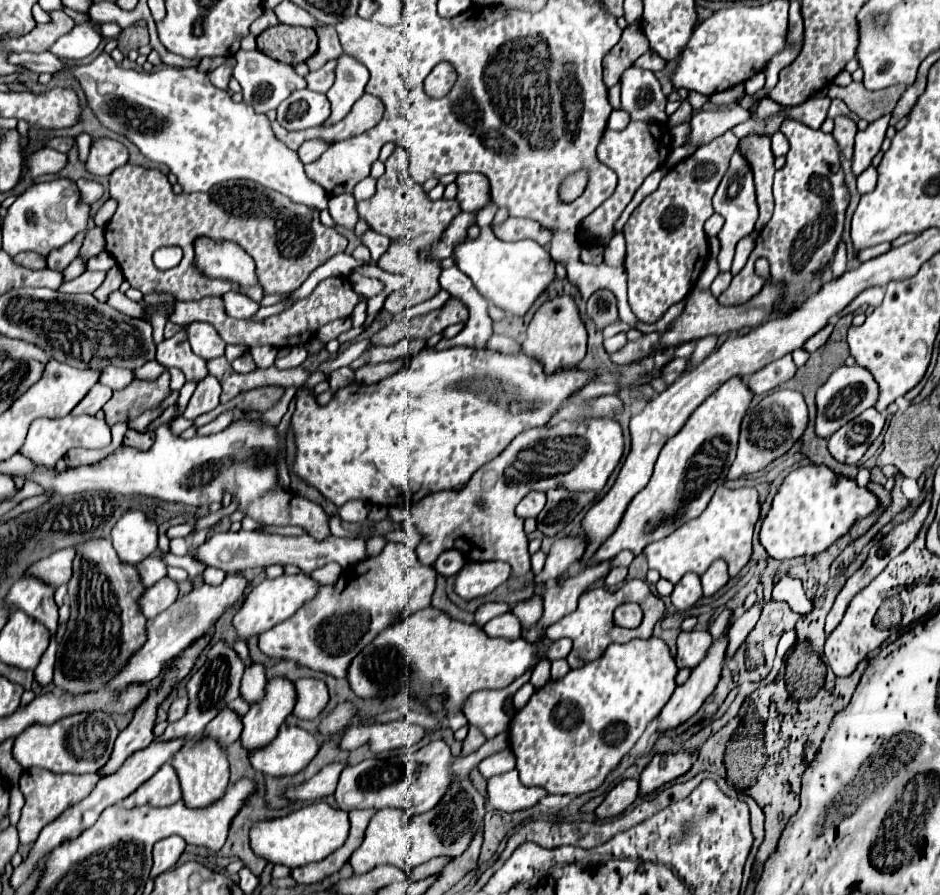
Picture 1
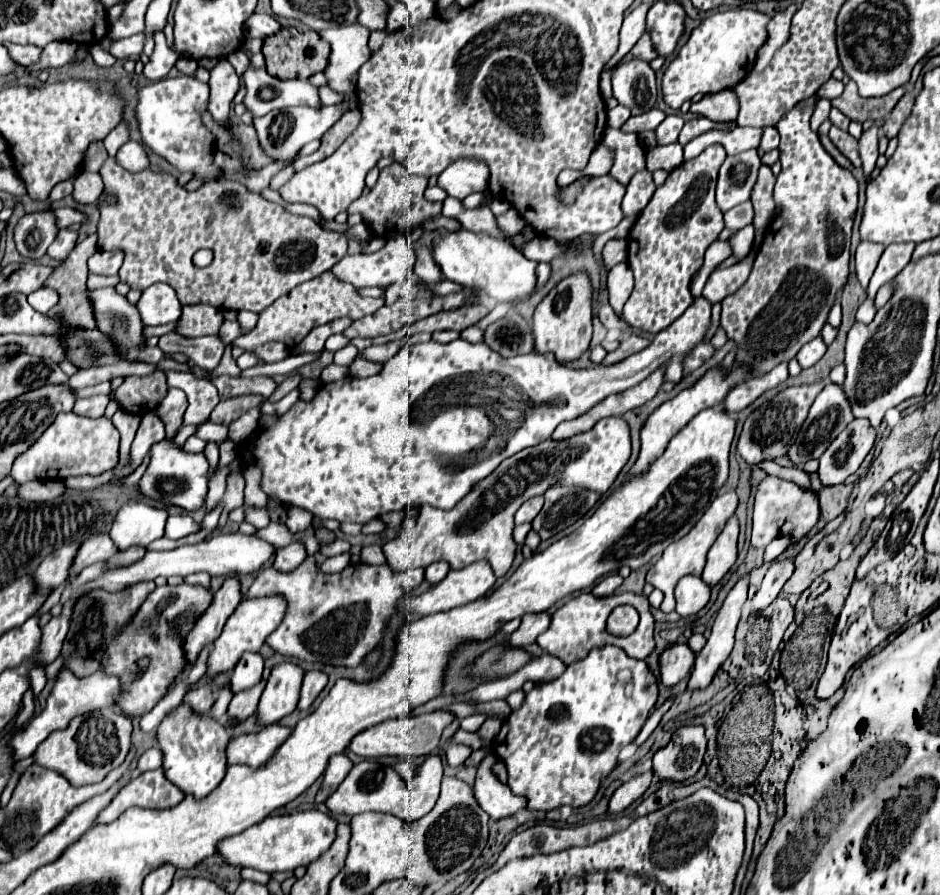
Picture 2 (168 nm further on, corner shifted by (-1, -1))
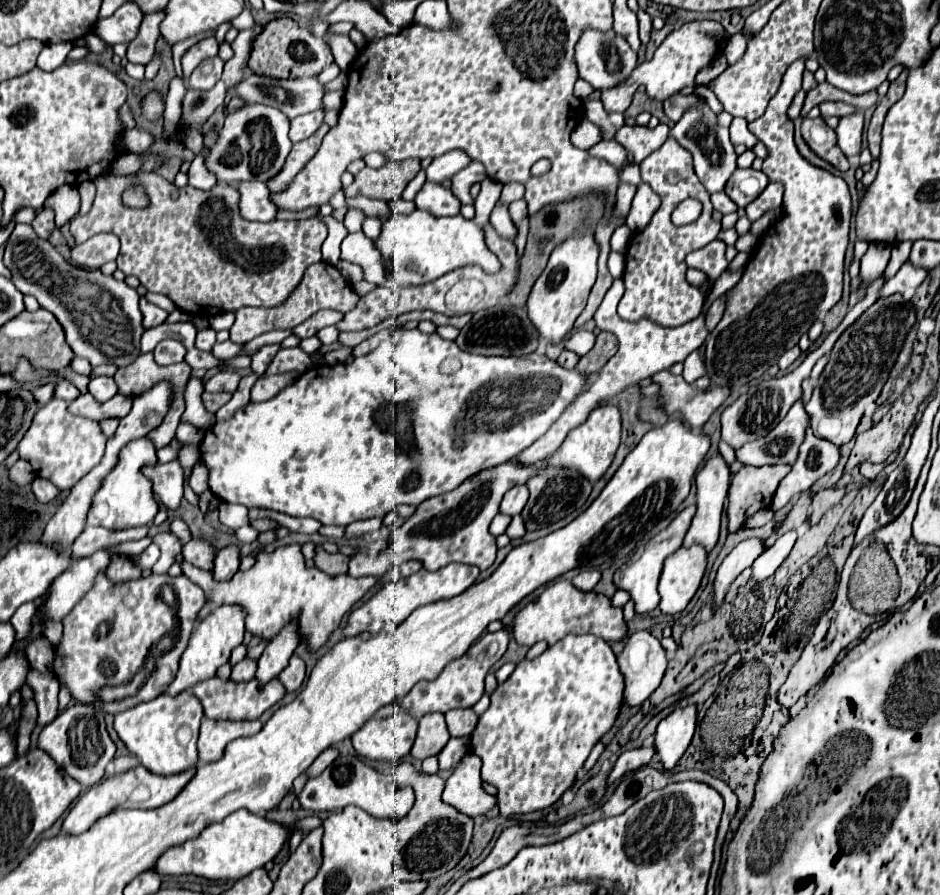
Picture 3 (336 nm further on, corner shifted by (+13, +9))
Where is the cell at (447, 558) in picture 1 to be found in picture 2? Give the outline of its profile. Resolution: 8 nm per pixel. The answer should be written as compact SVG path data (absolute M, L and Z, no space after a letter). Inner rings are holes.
M432 563L432 565L428 565L426 569L424 569L424 579L428 581L428 583L440 583L444 577L446 577L446 573L450 571L450 567L446 565L446 563Z

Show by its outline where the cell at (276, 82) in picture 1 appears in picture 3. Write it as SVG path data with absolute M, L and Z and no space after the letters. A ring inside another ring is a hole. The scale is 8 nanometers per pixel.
M248 73L234 91L244 103L264 103L282 109L290 119L322 109L324 87L316 79L268 79Z

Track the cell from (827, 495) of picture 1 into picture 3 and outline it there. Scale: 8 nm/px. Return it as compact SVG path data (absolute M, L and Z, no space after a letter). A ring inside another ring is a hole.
M764 465L764 467L742 467L734 473L730 483L730 505L728 505L728 529L738 531L756 511L770 509L776 487L791 471L791 465Z

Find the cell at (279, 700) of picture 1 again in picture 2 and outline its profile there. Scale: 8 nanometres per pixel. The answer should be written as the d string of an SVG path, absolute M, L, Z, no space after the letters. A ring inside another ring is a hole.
M290 661L278 663L272 669L256 711L258 721L262 725L272 725L296 709L302 677L304 677L302 667Z

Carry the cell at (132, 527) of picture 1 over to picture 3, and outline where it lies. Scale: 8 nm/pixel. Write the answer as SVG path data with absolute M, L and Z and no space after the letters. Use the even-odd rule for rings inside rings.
M144 437L144 439L136 439L136 441L128 443L120 451L118 465L110 471L110 475L104 479L102 487L98 489L98 493L92 499L92 507L88 513L88 525L96 525L96 527L126 525L126 527L108 527L112 531L148 525L154 519L154 515L158 513L158 503L154 499L154 493L152 493L152 483L140 473L140 469L144 465L152 465L156 461L158 461L156 449L154 449L150 439Z

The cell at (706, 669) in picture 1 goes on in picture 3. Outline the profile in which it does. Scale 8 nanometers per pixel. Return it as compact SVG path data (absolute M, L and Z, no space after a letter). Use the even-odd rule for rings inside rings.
M746 539L742 543L738 543L722 561L716 579L714 579L714 601L712 601L712 613L716 613L716 609L722 605L728 587L732 585L732 581L754 563L754 559L764 551L764 541L760 539Z

